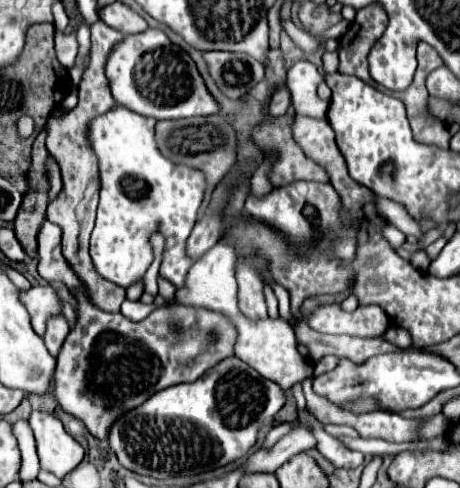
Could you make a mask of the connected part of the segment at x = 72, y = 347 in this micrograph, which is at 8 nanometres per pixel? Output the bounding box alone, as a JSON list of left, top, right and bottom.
[37,222,235,438]

